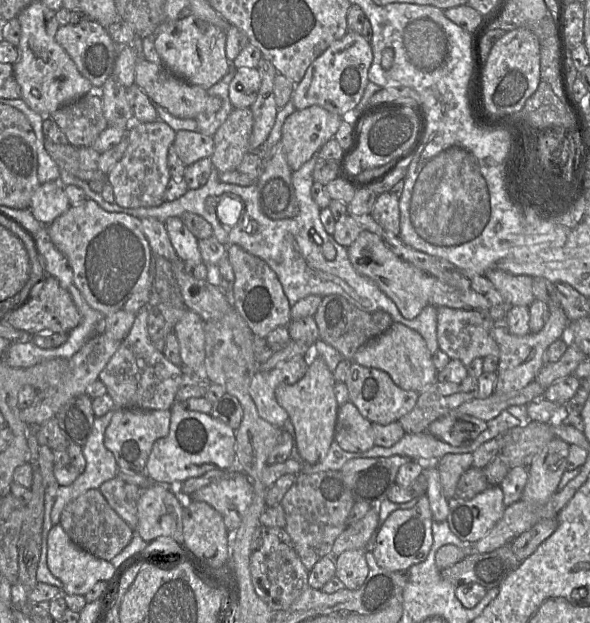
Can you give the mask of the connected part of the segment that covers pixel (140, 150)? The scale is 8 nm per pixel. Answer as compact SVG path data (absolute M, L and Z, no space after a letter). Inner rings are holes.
M133 122L128 130L128 146L123 157L107 173L107 181L114 192L115 203L123 208L160 206L165 200L165 190L171 179L167 160L169 147L176 132L165 122Z

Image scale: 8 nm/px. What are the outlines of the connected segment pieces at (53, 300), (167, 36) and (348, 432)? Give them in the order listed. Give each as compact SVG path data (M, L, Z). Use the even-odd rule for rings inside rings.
M53 276L47 278L39 293L29 303L9 313L6 317L6 322L10 326L30 336L69 333L81 321L82 315L77 309L71 294L68 290L61 287L58 280Z
M190 14L177 21L162 22L155 34L155 49L161 64L187 83L207 90L228 73L230 61L226 57L226 31Z
M351 401L340 405L338 408L334 440L347 452L365 452L375 445L373 424L360 414Z

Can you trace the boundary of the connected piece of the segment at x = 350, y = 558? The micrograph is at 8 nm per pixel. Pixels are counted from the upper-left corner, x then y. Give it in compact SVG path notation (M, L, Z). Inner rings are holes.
M365 549L346 550L335 561L336 576L346 589L358 589L364 583L369 573Z

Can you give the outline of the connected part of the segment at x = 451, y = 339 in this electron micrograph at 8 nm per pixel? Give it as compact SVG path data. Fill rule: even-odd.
M446 306L437 308L437 340L439 348L450 359L460 360L468 367L475 358L492 356L499 358L499 346L493 338L497 325L486 313L479 310L457 309Z

